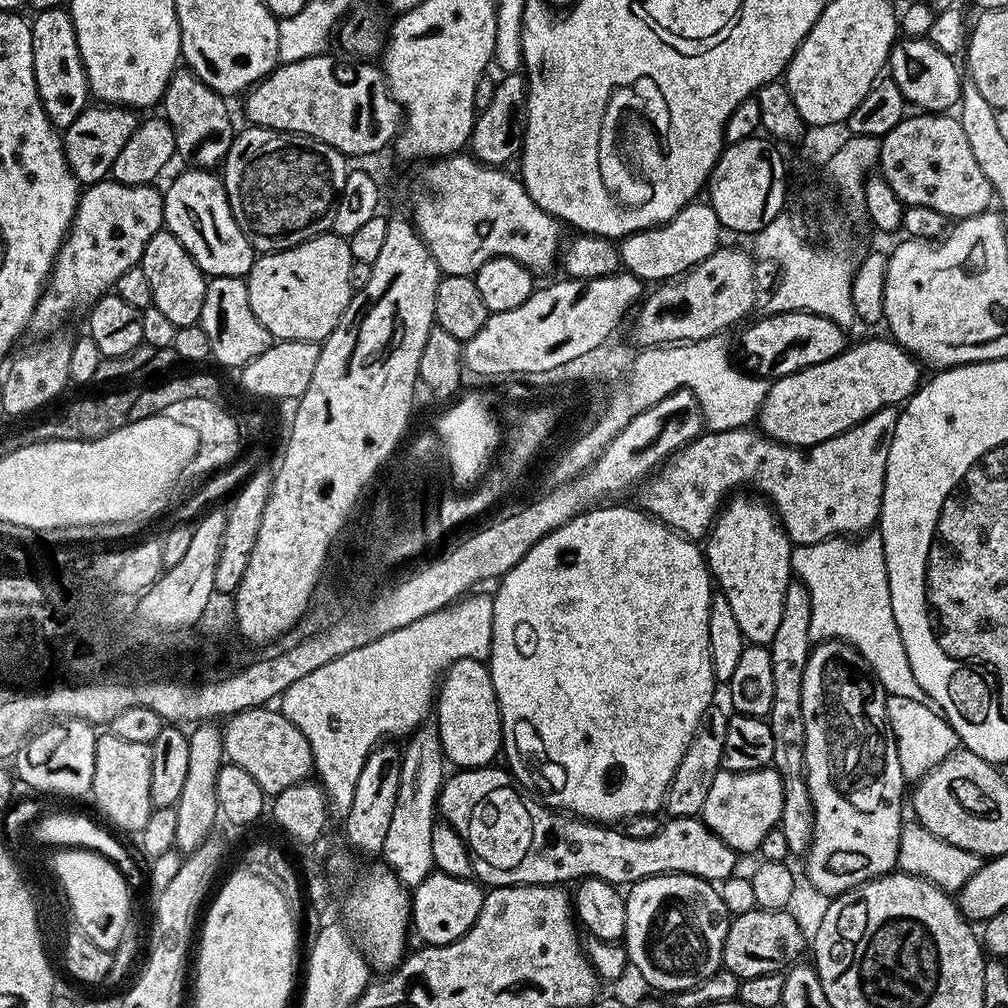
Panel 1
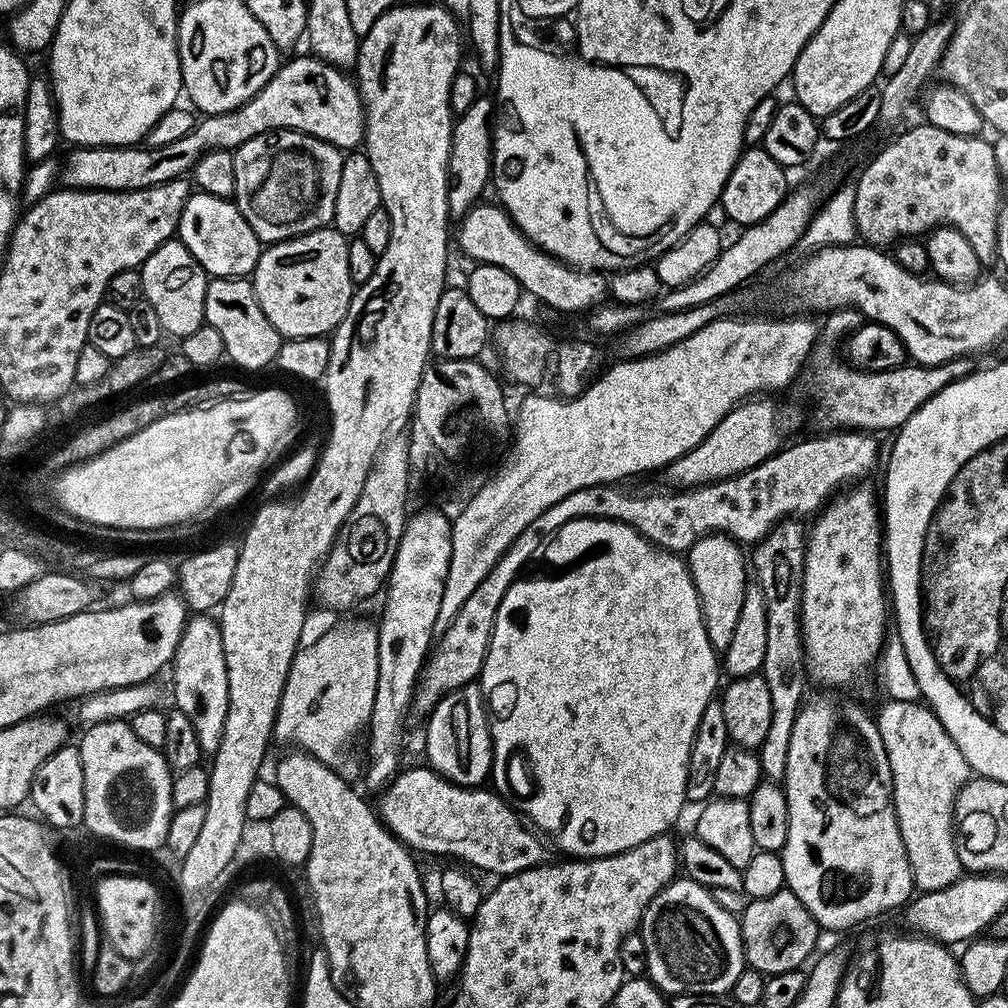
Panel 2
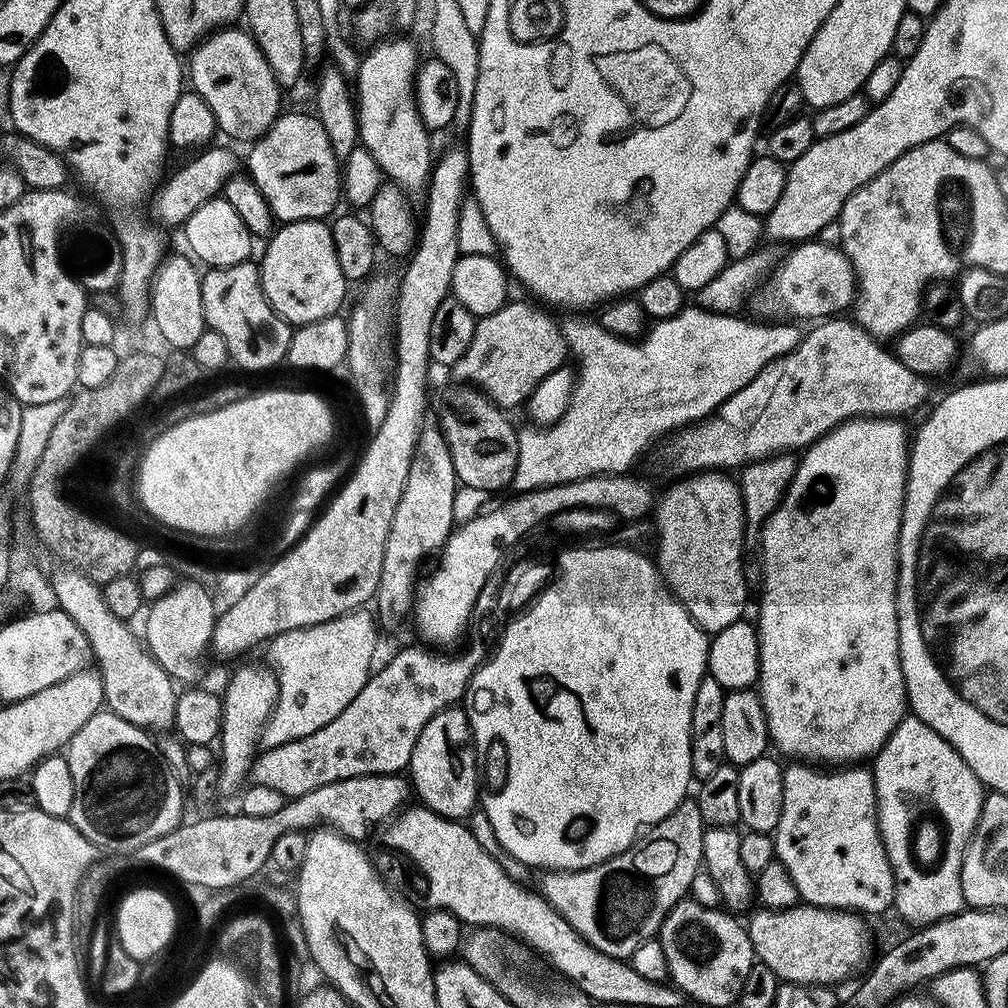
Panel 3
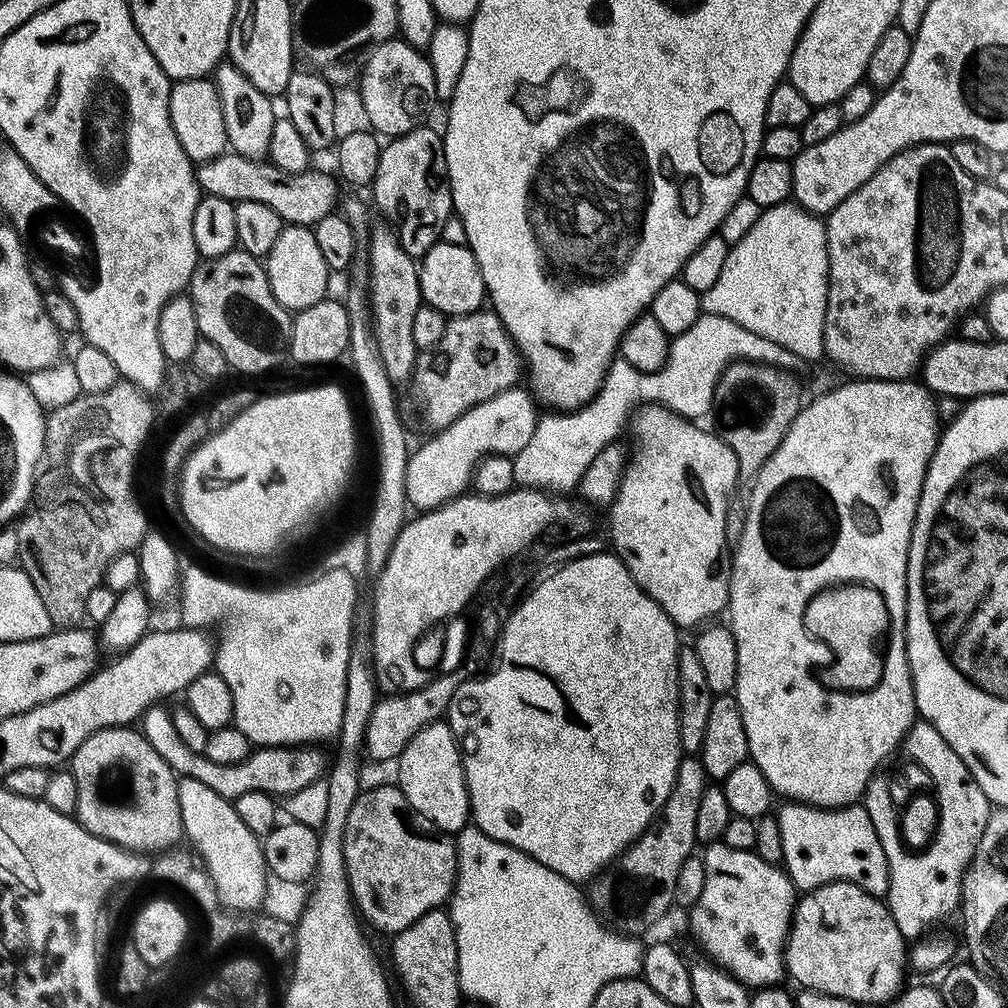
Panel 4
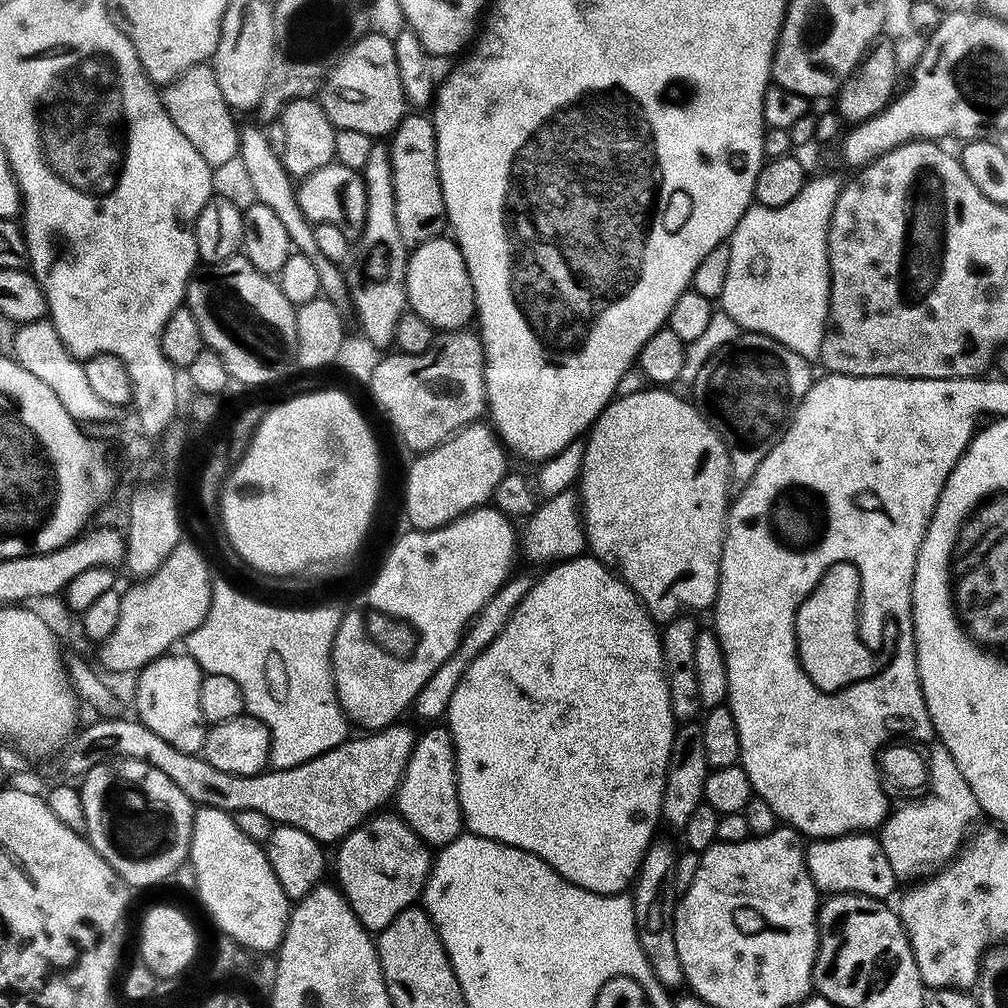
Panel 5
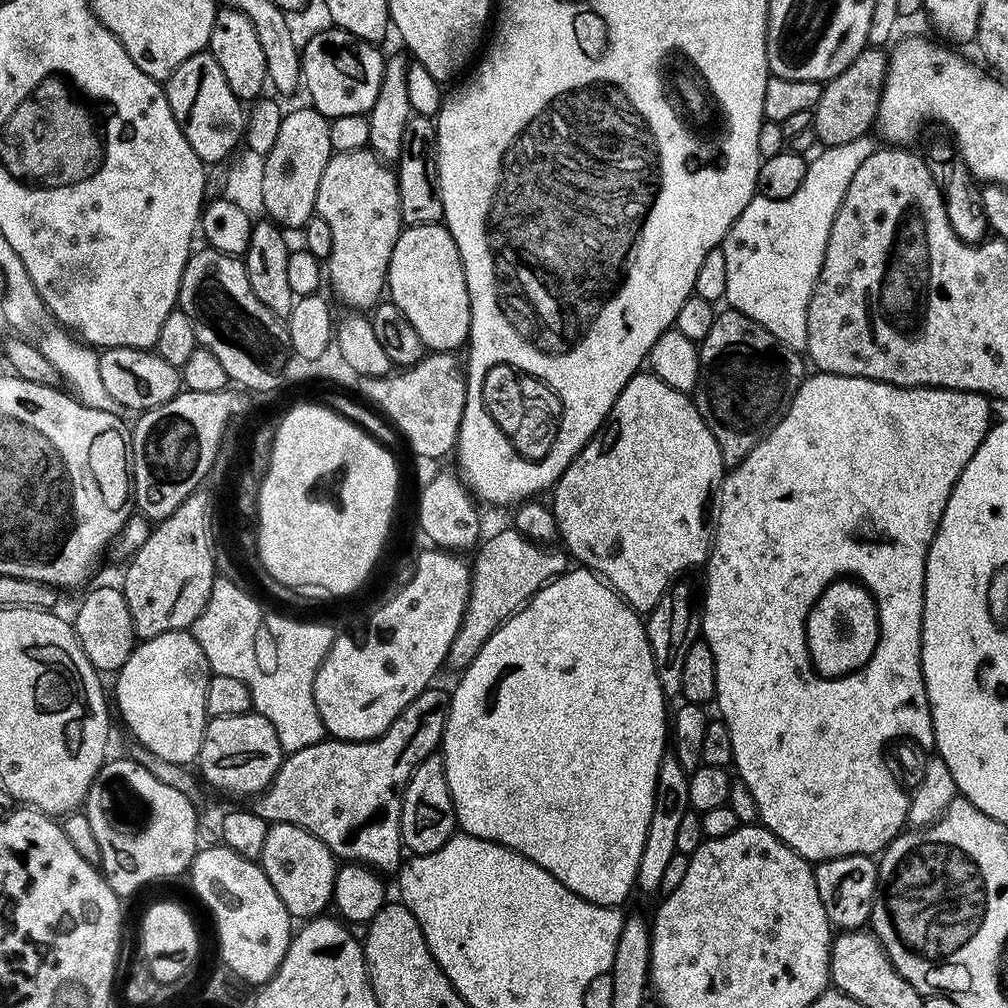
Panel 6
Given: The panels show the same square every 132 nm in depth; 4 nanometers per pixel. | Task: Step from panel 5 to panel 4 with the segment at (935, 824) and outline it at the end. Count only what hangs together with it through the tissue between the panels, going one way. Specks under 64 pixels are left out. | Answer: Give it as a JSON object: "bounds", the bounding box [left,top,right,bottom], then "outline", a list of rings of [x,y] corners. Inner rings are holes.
{"bounds":[862,719,994,938],"outline":[[[917,719],[905,736],[902,748],[908,751],[907,759],[923,765],[930,774],[932,784],[940,788],[940,804],[944,804],[944,828],[940,828],[940,840],[936,840],[932,851],[928,853],[909,852],[893,824],[890,807],[892,792],[884,788],[868,788],[864,791],[862,807],[870,814],[870,822],[874,822],[874,834],[878,834],[878,842],[882,842],[882,854],[886,854],[886,903],[890,914],[903,936],[920,938],[929,931],[928,924],[961,907],[964,872],[978,850],[978,842],[982,842],[982,834],[993,814],[994,805],[970,774],[966,762],[958,758],[950,742],[946,742],[946,738],[942,738],[942,734],[938,734],[938,730],[934,730],[927,720]]]}

